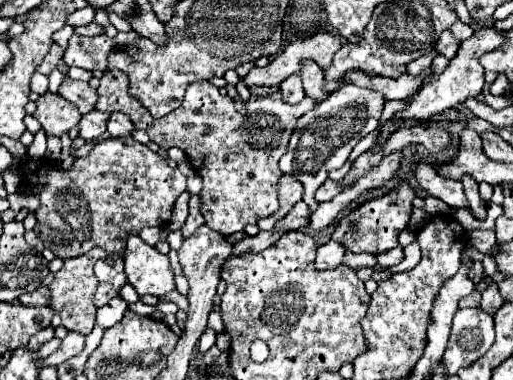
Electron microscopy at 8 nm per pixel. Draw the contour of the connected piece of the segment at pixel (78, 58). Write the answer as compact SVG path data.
M73 35L65 49L63 61L69 67L81 67L87 71L105 71L107 69L107 55L115 47L115 41L107 35L99 37L83 37Z

